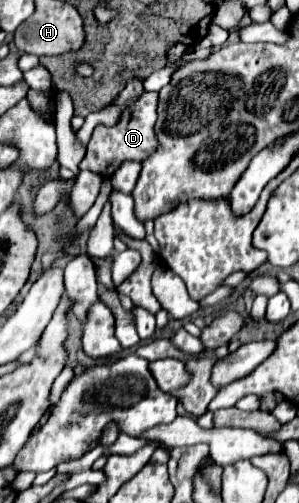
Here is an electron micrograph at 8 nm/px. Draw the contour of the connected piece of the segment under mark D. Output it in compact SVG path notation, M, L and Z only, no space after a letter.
M136 77L130 79L126 83L126 87L120 91L120 95L114 99L116 105L126 105L130 99L134 99L128 107L122 109L122 115L118 119L116 125L106 127L106 125L96 125L92 139L88 143L88 151L84 155L84 159L80 161L78 169L80 171L92 171L98 175L106 175L112 177L116 173L116 169L120 169L120 165L124 161L140 161L144 163L152 153L156 153L158 149L158 137L156 137L156 119L158 119L158 93L150 93L144 89L144 79Z

